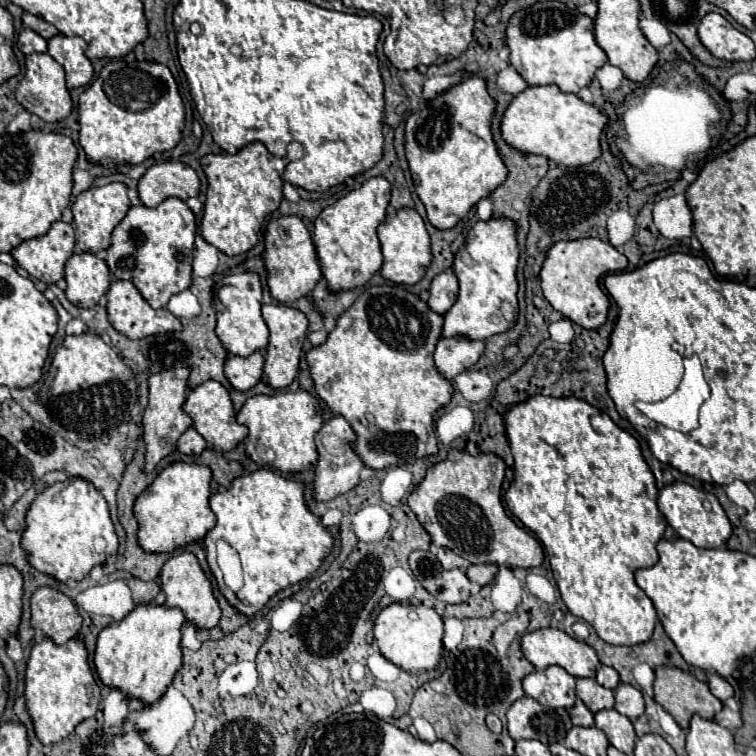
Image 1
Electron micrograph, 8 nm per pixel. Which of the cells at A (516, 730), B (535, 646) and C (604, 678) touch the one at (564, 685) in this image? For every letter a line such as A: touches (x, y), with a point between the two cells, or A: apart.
A: touches (544, 705)
B: touches (558, 666)
C: apart

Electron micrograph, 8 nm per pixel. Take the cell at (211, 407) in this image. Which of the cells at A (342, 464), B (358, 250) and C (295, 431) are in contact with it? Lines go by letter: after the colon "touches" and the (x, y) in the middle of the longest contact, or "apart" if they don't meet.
A: apart
B: apart
C: touches (242, 424)

